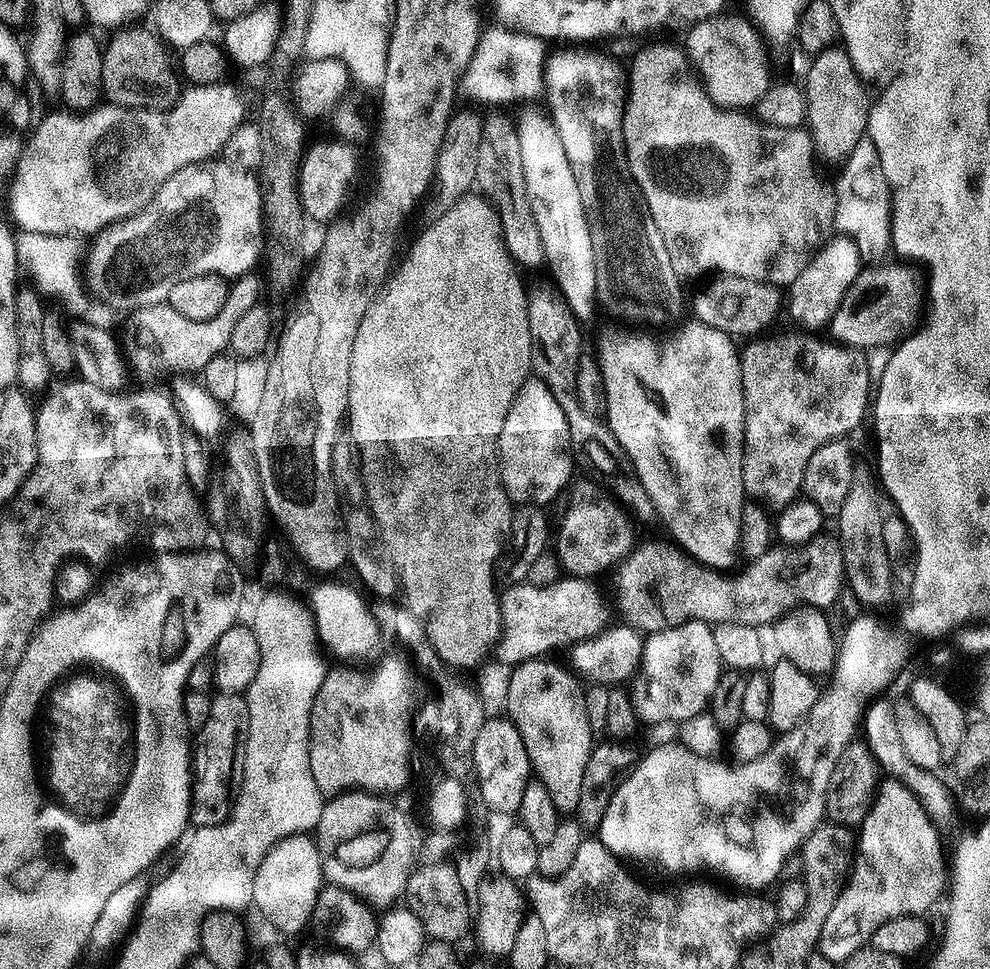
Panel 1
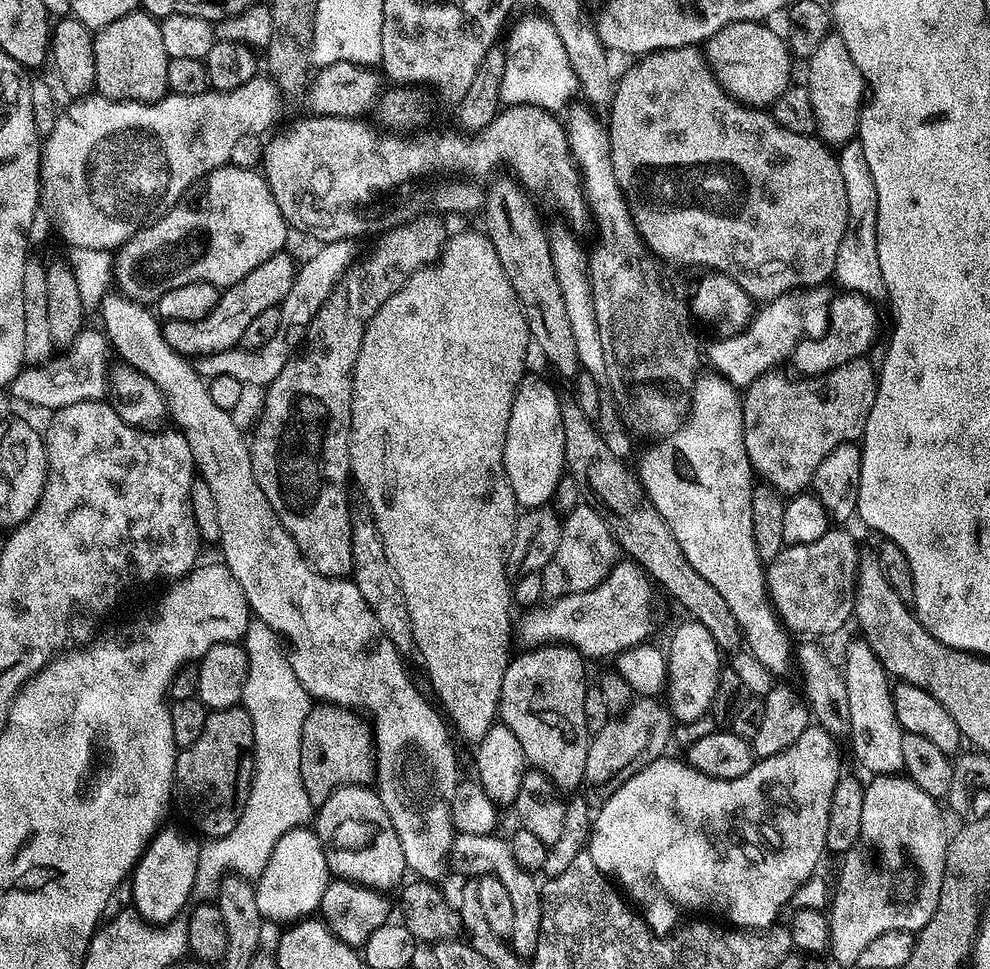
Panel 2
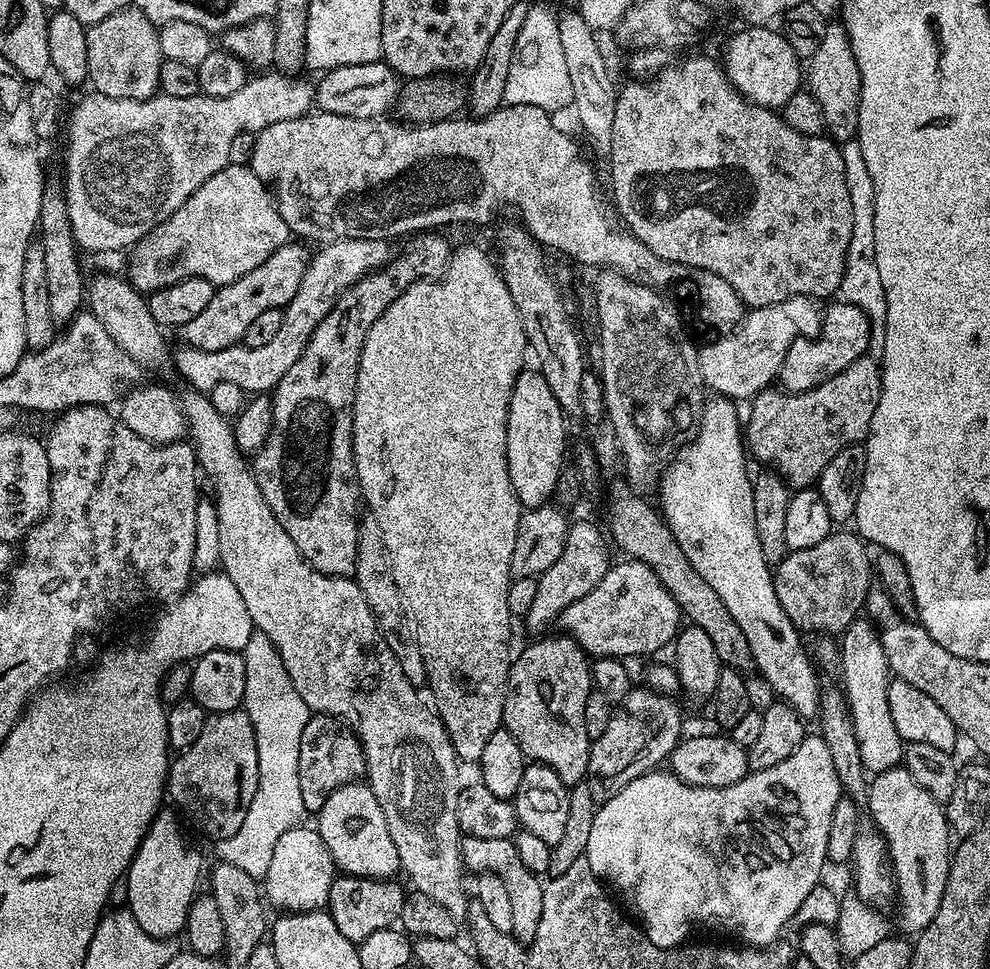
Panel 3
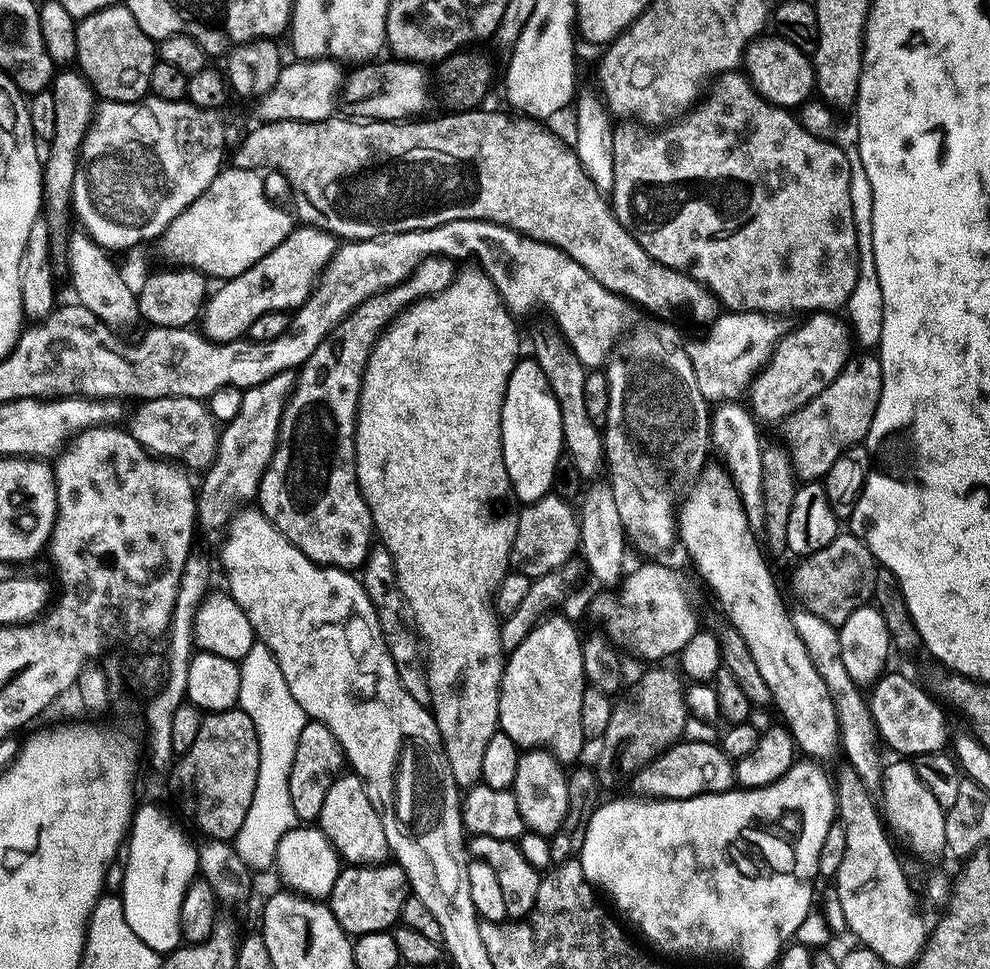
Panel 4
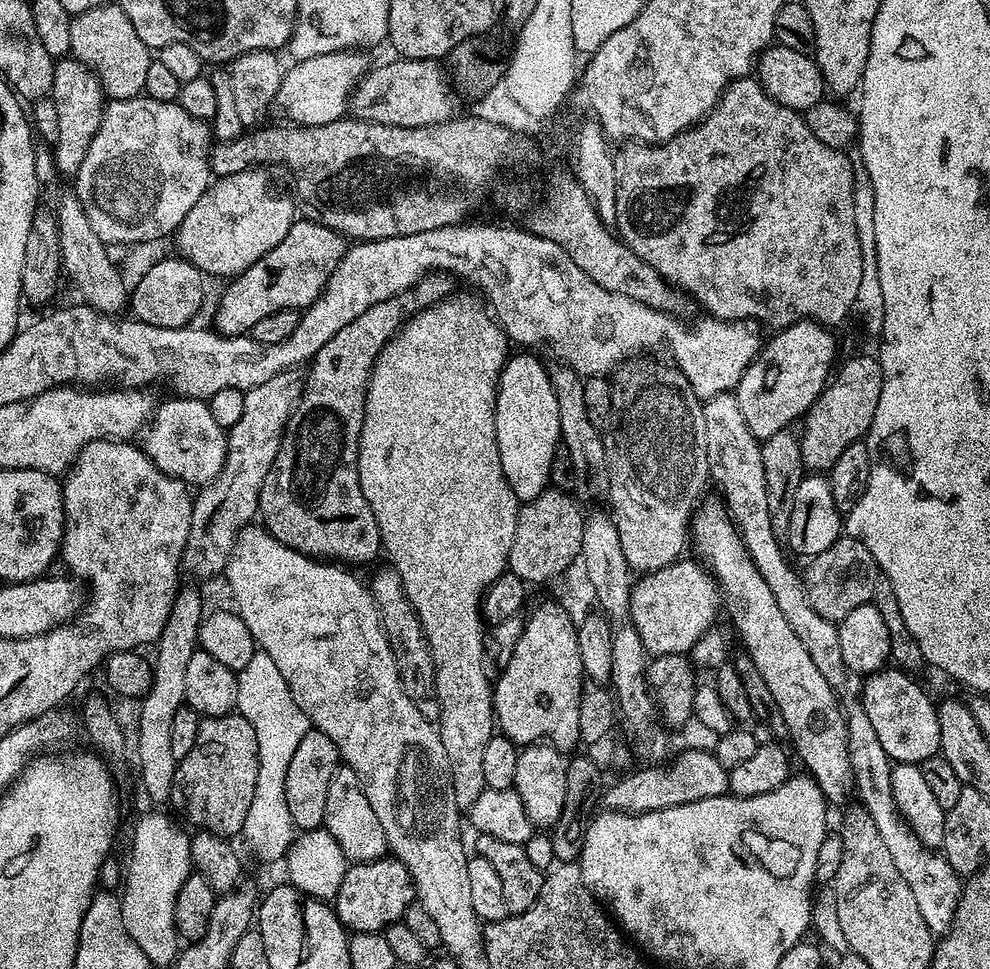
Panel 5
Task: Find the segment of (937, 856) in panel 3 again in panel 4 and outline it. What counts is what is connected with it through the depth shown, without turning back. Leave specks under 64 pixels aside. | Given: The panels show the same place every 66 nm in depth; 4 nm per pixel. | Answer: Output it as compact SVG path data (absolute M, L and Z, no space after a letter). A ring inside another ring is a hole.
M896 758L889 768L887 765L883 769L882 780L886 785L882 792L882 796L885 796L884 804L882 800L882 812L886 817L887 827L897 837L900 835L902 839L908 840L909 850L920 860L932 860L935 856L945 855L946 809L938 806L934 794L926 790L926 786L918 778L915 763L904 758Z

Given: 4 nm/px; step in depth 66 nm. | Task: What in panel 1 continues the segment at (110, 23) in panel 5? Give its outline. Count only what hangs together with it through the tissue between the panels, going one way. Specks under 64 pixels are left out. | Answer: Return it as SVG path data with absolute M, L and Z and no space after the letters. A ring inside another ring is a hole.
M124 26L113 31L112 41L103 49L103 95L110 98L111 103L129 110L167 110L180 99L181 94L181 89L176 88L176 72L168 61L169 49L151 27L136 27L140 26Z

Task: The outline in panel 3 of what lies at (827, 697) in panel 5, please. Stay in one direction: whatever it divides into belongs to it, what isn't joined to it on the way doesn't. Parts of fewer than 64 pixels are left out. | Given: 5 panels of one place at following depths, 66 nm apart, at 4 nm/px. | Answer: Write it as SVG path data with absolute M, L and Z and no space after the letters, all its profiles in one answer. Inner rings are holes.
M712 399L716 400L709 404L707 401L699 413L696 441L660 480L658 508L690 566L710 582L714 594L726 602L726 610L730 610L734 622L746 634L752 663L757 669L760 667L763 681L801 718L815 717L821 709L822 694L812 670L814 666L800 645L801 633L779 602L773 569L762 558L758 530L754 530L753 477L750 472L748 476L750 460L742 437L742 416L736 413L733 401Z

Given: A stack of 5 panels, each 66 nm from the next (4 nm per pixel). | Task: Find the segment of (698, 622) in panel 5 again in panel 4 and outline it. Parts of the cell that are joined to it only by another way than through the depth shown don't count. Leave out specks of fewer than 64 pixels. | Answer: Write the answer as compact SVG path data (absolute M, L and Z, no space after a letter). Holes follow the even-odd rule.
M644 564L619 581L620 593L604 590L592 600L592 616L600 620L603 635L625 653L633 652L648 662L675 657L698 630L696 612L680 580L664 564Z

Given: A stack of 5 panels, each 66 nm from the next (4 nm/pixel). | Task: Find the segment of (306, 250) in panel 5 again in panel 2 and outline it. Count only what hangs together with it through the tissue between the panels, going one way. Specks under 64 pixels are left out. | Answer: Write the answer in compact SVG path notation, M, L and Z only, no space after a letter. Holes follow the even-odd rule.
M287 251L275 252L270 258L266 258L266 262L262 262L262 266L250 270L246 278L223 289L220 301L216 303L214 310L210 310L210 314L206 314L206 318L200 318L194 322L167 321L163 325L166 342L173 350L187 358L213 356L237 347L250 321L256 315L262 314L262 310L277 307L286 298L286 294L290 294L290 286L296 277L297 265L292 264L288 255Z

